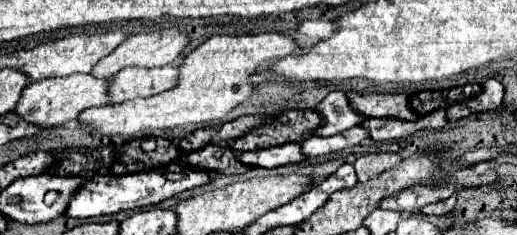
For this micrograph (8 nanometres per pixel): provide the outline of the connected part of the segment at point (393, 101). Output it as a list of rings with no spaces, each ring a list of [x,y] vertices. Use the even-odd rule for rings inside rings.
[[[347,93],[347,99],[351,101],[351,107],[357,113],[363,113],[363,117],[395,117],[401,121],[415,121],[417,115],[409,109],[409,99],[403,93],[395,95],[359,95],[359,93]]]

